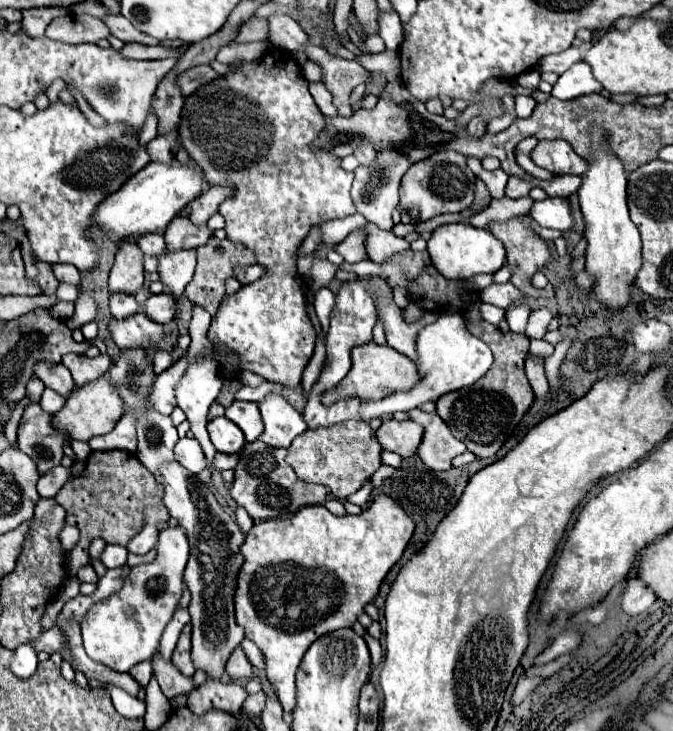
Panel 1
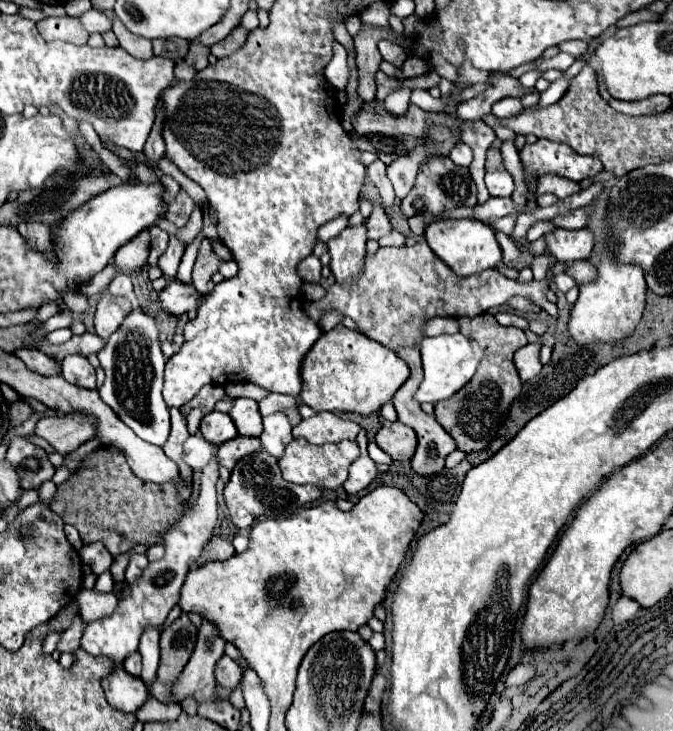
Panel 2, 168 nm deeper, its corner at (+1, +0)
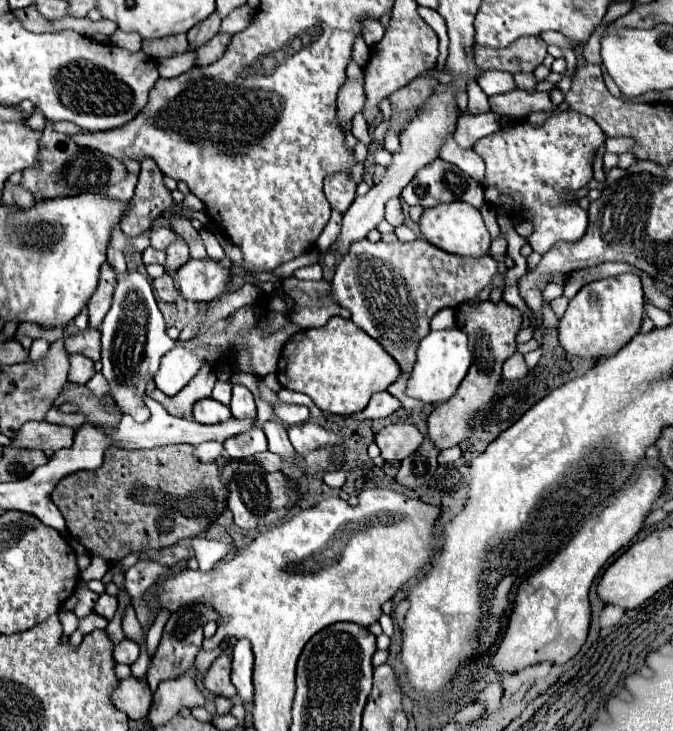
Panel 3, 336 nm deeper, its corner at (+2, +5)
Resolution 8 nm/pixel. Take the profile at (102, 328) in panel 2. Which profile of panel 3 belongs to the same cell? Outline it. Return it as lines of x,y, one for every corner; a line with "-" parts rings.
104,263
100,269
100,281
98,287
88,303
88,313
90,313
90,327
98,327
102,323
102,319
106,317
110,305
112,305
112,297
114,297
114,287
116,287
116,273
114,269

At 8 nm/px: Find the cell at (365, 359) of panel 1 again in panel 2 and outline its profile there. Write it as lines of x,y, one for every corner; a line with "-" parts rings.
335,326
323,332
319,342
301,362
301,394
299,400
315,412
353,412
369,416
389,402
401,384
409,378
407,364
389,348
369,340
357,330

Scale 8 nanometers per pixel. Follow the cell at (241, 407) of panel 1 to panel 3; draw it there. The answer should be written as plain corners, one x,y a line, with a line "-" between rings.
232,385
232,403
230,411
236,419
256,419
256,403
254,395
242,387
242,385

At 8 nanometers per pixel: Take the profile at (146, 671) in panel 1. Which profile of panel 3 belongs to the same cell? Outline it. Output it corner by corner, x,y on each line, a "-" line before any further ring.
124,639
122,643
118,643
118,645
114,647
114,659
116,659
118,663
132,665
132,663
138,659
138,653
140,653
138,645
136,645
134,641
130,641
130,639

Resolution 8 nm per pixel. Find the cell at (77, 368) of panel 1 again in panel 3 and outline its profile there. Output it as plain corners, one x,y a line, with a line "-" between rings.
70,355
70,371
68,381
70,383
88,383
94,377
94,361
84,355

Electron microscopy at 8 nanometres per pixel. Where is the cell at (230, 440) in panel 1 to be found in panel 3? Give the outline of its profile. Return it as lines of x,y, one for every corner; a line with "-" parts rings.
206,397
202,401
198,401
194,405
194,421
202,423
202,425
216,425
216,423
224,423
232,417
230,413
230,407

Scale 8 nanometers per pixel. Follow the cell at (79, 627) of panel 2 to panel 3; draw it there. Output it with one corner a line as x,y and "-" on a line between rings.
90,613
90,615
82,617
82,619
78,619
78,631
82,635
88,635
88,633
92,633
96,629
106,629
106,625
108,625
108,621
104,617
96,615
96,613

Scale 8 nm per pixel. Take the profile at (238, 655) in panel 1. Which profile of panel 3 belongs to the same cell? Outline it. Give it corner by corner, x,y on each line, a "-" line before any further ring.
222,653
208,669
206,677
204,677
204,685
208,691
216,693
216,695
222,695
222,697
228,697
228,699
234,699
236,697
236,689
234,685
230,683
230,655

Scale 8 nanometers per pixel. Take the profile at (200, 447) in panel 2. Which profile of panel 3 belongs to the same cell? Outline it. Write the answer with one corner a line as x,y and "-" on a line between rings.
206,441
194,447
194,455
204,463
214,463
220,457
220,453
222,453
222,443
216,441

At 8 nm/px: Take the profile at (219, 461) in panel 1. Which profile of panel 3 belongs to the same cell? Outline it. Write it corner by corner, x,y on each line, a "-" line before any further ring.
252,427
250,431
244,431
240,435
234,435
224,441
222,457
226,459
246,459
256,453
266,451
266,435
260,427

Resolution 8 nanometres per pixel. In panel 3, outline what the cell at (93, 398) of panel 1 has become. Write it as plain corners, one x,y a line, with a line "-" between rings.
28,421
20,433
12,439
12,447
24,449
52,449
58,451
62,447
70,447
74,443
74,427
54,425
48,421

